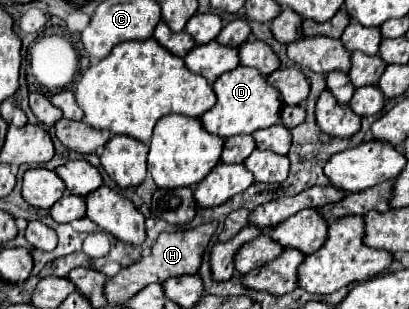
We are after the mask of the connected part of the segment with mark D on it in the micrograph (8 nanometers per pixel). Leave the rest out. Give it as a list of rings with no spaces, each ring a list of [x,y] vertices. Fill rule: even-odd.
[[[238,66],[232,72],[222,74],[214,82],[214,92],[216,92],[216,104],[202,116],[202,126],[222,138],[244,134],[244,132],[256,132],[260,128],[268,128],[280,122],[280,110],[282,110],[282,100],[280,100],[280,90],[270,86],[266,82],[266,76],[262,76],[256,68],[248,66]],[[236,128],[256,128],[256,130],[236,130]]]

